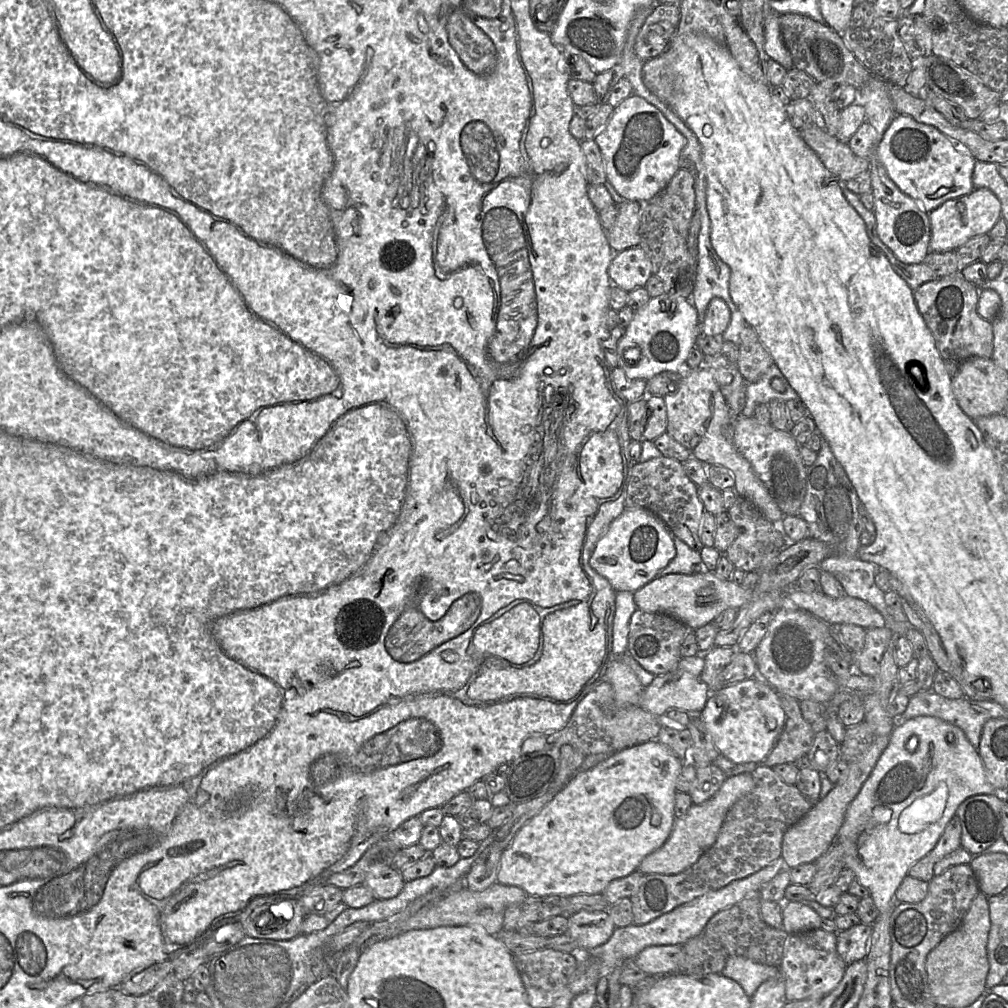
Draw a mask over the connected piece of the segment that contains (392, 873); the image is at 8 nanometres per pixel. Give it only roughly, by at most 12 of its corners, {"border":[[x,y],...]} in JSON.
{"border":[[376,865],[363,885],[376,900],[391,899],[405,881],[394,867]]}

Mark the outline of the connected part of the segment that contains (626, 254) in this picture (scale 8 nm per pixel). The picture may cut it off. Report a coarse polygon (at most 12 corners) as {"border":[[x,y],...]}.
{"border":[[639,246],[614,254],[611,284],[627,293],[644,287],[652,264]]}

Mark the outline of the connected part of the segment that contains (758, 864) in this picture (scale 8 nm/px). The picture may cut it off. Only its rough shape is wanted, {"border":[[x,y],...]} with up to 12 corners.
{"border":[[771,767],[728,810],[715,843],[678,874],[647,874],[644,925],[781,856],[811,808]]}

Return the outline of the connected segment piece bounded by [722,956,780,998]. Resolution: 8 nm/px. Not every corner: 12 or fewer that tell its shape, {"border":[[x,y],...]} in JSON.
{"border":[[730,956],[722,974],[752,998],[779,967]]}

